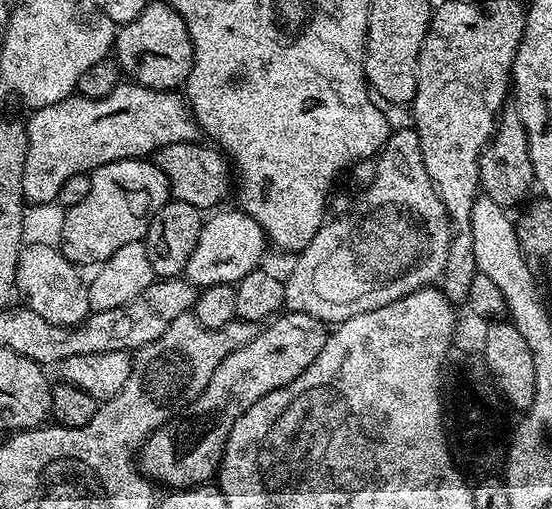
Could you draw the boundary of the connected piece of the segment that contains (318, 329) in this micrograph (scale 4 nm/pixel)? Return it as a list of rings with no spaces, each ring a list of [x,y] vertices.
[[[287,311],[282,315],[276,316],[270,324],[263,328],[260,328],[258,332],[256,332],[255,338],[252,341],[245,343],[237,351],[233,351],[224,359],[224,361],[222,361],[222,363],[217,366],[217,368],[213,371],[213,375],[209,379],[207,390],[204,391],[200,397],[195,398],[194,401],[190,402],[189,409],[191,409],[191,414],[189,414],[188,417],[183,417],[180,421],[178,421],[178,419],[168,421],[166,425],[162,425],[160,429],[149,434],[146,441],[143,442],[137,453],[137,465],[143,476],[154,482],[156,486],[162,487],[162,485],[168,485],[166,487],[168,490],[178,491],[180,489],[193,489],[197,485],[208,484],[208,482],[210,482],[219,472],[219,464],[223,461],[223,452],[227,446],[229,431],[233,431],[233,427],[237,423],[237,419],[241,419],[241,415],[245,411],[249,411],[249,407],[253,407],[253,403],[257,403],[257,399],[261,399],[265,395],[269,395],[273,391],[277,391],[281,387],[285,387],[289,383],[293,383],[293,379],[300,377],[301,374],[311,366],[313,359],[317,359],[317,355],[321,355],[321,351],[325,347],[325,343],[327,342],[327,338],[329,336],[328,326],[324,324],[324,322],[318,321],[318,319],[311,313],[293,313]]]

